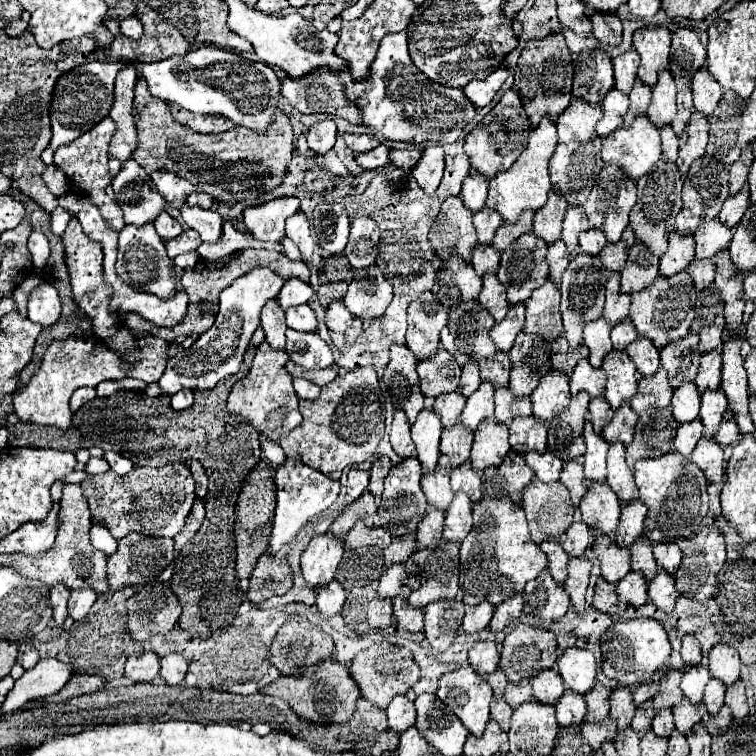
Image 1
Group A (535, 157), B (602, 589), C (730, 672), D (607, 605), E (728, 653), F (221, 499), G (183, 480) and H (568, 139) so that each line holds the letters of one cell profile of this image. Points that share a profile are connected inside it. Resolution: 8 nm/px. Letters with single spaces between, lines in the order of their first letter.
A
B D
C E
F
G
H

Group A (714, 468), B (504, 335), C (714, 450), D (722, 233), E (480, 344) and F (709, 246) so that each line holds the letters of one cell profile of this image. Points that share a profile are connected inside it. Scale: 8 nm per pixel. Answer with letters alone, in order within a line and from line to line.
A C
B
D F
E

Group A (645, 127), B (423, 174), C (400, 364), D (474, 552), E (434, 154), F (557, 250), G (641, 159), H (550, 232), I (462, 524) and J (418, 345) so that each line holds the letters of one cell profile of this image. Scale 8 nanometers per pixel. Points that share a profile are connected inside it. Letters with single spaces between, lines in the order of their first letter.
A G
B E
C
D
F
H
I
J

